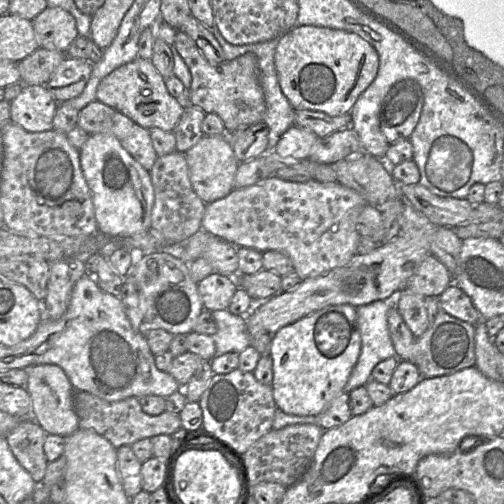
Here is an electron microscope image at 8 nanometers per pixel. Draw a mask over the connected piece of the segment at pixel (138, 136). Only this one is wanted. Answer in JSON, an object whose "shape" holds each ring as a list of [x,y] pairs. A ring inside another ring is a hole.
{"shape":[[[94,100],[79,111],[77,125],[88,135],[105,133],[114,136],[122,147],[147,171],[158,157],[149,130],[117,110]]]}

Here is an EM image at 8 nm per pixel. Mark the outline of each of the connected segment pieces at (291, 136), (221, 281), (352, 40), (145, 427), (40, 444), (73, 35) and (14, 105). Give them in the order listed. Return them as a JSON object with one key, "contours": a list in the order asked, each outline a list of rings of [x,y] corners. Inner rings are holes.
{"contours":[[[[293,125],[281,136],[273,151],[283,158],[306,160],[318,138],[312,131]]],[[[217,272],[211,273],[197,283],[203,307],[209,311],[227,309],[238,287],[234,277]]],[[[295,25],[278,38],[274,54],[277,79],[295,110],[324,112],[330,116],[350,113],[359,96],[372,83],[379,68],[375,48],[356,33],[314,25]]],[[[75,390],[73,405],[79,418],[79,428],[93,430],[107,439],[116,449],[123,445],[131,446],[144,438],[162,434],[172,435],[181,427],[179,414],[165,410],[159,415],[148,415],[142,410],[139,399],[134,396],[111,402],[86,391]]],[[[22,418],[6,435],[8,445],[20,465],[38,484],[44,478],[48,460],[44,453],[47,433],[32,418]]],[[[47,7],[32,20],[39,46],[66,53],[79,36],[76,20],[67,10]]],[[[24,85],[20,94],[10,102],[11,122],[28,132],[52,130],[53,118],[59,104],[46,85]]]]}

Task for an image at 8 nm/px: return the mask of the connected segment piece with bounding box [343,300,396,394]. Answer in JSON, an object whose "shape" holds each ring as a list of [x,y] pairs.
{"shape":[[[375,301],[356,308],[361,336],[361,352],[356,365],[344,387],[349,394],[365,386],[372,371],[380,362],[396,356],[388,327],[388,312],[393,301]]]}

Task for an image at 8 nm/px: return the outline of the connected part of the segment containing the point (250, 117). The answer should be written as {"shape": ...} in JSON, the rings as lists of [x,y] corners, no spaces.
{"shape":[[[176,31],[173,45],[191,73],[191,85],[187,90],[189,104],[200,108],[205,114],[213,113],[219,116],[226,133],[243,130],[263,121],[266,105],[260,84],[259,63],[255,54],[246,53],[233,60],[224,60],[218,65],[211,65],[194,40],[185,32]]]}

